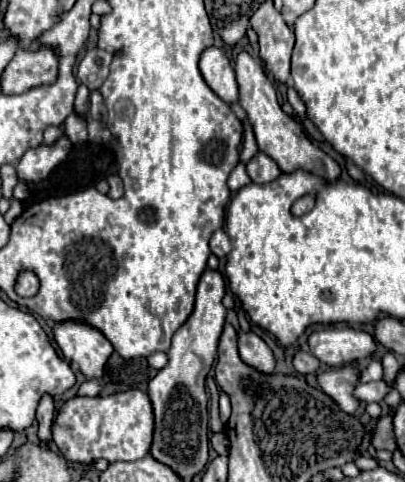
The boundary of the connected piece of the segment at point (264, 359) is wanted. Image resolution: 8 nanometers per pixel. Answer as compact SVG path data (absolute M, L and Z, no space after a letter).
M239 332L239 354L243 362L257 368L259 372L271 374L275 368L275 358L271 348L255 332Z

